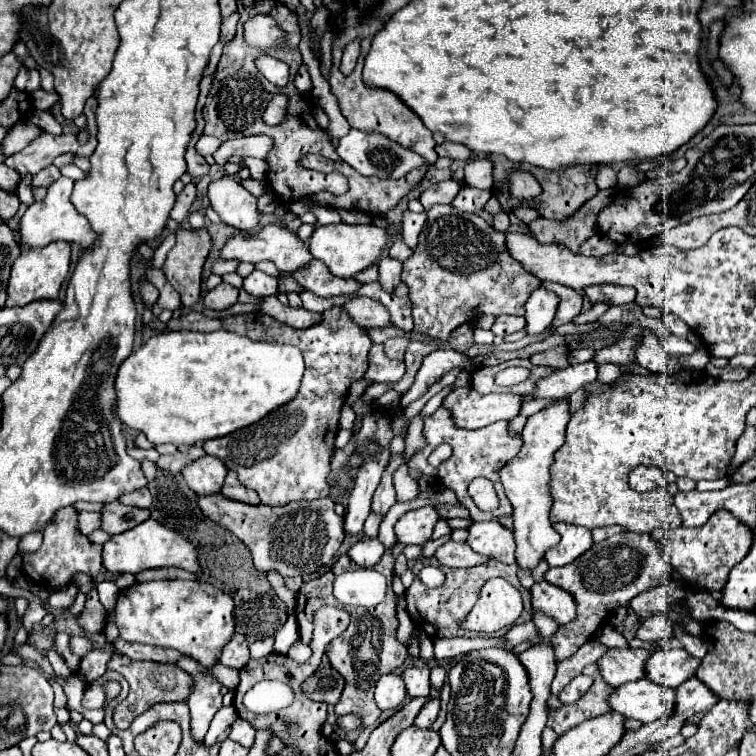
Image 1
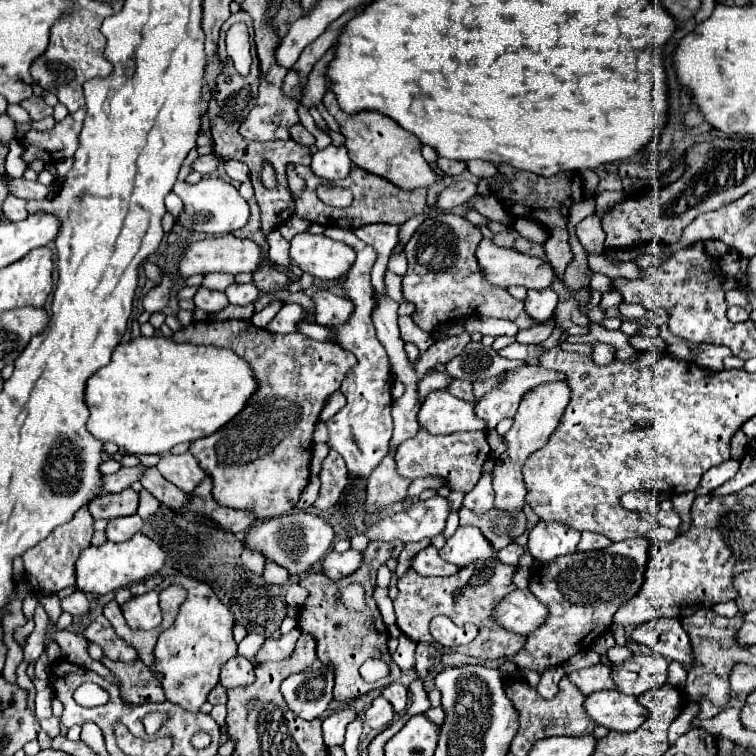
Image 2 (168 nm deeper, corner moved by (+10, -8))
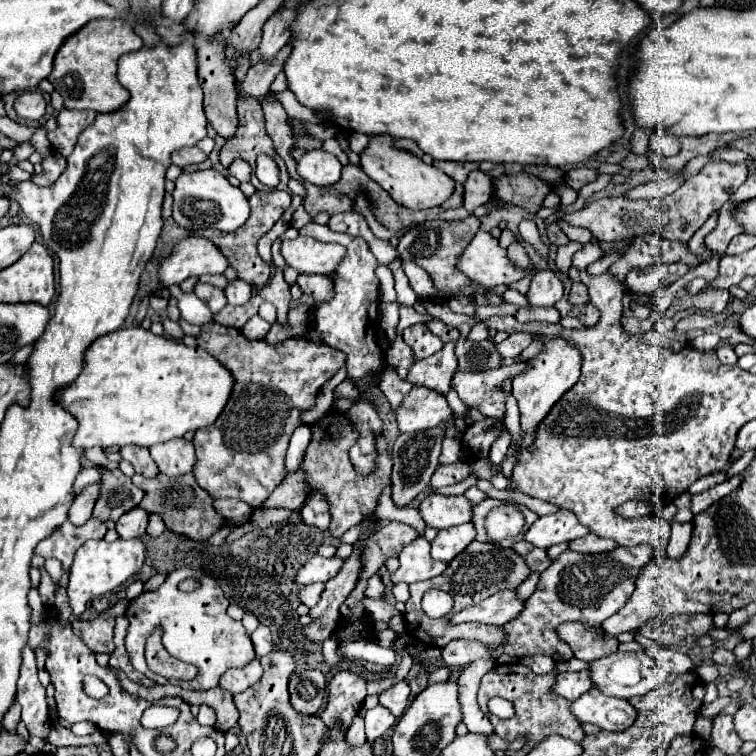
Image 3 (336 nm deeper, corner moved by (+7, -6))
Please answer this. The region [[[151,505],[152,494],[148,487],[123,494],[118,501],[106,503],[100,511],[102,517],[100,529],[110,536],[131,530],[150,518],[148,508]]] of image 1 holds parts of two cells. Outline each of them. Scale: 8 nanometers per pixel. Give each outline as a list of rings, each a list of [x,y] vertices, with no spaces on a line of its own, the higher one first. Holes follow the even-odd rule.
[[[148,487],[135,490],[128,494],[123,494],[118,502],[126,504],[126,506],[148,509],[152,505],[152,494]]]
[[[118,501],[106,503],[100,513],[102,517],[100,529],[103,529],[110,536],[131,530],[150,518],[149,509],[126,506]]]

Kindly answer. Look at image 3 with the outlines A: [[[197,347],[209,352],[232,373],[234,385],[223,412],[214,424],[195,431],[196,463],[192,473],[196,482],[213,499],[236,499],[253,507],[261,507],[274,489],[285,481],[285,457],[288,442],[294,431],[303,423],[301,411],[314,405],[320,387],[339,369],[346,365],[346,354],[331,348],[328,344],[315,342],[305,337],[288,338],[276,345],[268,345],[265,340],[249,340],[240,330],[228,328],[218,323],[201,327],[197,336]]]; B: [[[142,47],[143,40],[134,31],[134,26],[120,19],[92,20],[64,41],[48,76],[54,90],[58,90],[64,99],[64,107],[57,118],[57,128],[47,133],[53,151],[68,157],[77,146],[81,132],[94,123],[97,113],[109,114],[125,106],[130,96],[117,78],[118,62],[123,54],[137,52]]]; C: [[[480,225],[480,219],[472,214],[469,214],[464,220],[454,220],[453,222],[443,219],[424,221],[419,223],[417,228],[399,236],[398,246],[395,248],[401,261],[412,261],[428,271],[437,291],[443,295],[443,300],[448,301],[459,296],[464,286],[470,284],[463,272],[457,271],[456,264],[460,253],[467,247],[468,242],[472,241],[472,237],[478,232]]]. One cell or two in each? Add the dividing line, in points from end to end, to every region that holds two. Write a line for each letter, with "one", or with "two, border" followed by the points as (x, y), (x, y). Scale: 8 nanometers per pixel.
A: one
B: two, border (63, 108), (92, 109), (96, 113)
C: one

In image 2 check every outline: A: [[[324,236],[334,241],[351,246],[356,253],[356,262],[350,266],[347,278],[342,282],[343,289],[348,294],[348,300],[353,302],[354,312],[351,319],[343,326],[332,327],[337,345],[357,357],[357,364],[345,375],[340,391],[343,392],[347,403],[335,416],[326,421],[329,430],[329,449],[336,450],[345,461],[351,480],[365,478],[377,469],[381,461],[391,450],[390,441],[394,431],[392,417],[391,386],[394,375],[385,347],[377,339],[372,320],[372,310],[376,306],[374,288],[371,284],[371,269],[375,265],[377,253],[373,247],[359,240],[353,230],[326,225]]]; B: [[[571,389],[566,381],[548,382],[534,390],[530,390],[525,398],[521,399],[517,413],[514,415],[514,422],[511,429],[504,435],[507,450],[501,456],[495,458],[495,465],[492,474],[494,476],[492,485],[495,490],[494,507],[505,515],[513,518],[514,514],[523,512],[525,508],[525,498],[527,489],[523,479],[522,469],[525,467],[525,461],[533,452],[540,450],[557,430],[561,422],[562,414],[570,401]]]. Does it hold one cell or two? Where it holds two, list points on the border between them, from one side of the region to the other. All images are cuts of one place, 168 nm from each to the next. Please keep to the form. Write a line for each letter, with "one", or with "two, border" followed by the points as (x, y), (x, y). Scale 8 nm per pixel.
A: one
B: one

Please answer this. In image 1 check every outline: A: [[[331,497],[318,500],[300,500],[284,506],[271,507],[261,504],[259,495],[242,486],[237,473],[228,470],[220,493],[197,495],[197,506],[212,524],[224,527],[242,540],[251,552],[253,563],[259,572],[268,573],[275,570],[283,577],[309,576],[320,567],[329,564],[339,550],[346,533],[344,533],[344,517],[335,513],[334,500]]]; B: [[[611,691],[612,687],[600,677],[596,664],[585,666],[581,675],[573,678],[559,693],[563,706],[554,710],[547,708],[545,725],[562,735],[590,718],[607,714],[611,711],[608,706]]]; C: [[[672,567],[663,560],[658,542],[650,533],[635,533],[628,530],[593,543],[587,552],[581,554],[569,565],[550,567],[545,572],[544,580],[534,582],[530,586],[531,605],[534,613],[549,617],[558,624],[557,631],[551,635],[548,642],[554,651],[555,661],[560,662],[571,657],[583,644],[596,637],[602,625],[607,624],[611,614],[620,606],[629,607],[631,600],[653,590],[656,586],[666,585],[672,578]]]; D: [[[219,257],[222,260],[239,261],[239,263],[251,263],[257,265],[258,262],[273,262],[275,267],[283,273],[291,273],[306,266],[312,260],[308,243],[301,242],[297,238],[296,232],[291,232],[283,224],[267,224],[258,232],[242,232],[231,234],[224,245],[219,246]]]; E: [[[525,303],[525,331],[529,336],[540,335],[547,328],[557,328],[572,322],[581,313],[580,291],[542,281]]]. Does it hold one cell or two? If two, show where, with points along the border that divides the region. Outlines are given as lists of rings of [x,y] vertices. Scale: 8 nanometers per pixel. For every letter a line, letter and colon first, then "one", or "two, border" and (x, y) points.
A: two, border (219, 493), (237, 501), (260, 504)
B: two, border (582, 672), (591, 680), (590, 686), (576, 700), (563, 703)
C: two, border (544, 580), (564, 589), (574, 600), (574, 617), (570, 621), (558, 625)
D: one
E: two, border (540, 287), (551, 290), (558, 298), (557, 309), (550, 322), (550, 327)

